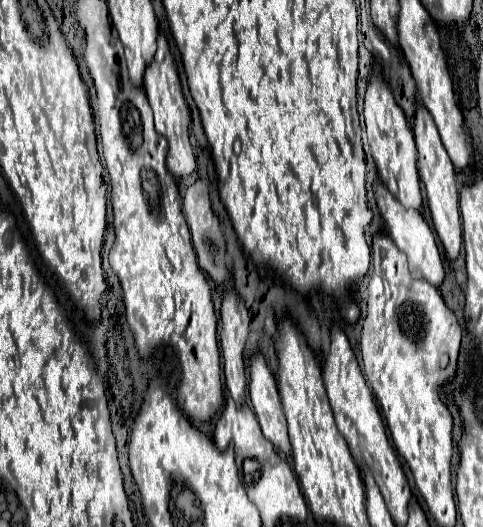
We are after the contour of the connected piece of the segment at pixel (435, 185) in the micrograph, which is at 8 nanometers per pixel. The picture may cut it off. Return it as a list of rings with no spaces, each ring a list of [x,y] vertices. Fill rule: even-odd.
[[[418,102],[416,116],[414,116],[414,138],[418,146],[418,174],[420,180],[426,186],[426,196],[428,196],[428,206],[432,212],[432,222],[438,232],[438,238],[448,254],[450,260],[456,260],[462,248],[462,220],[460,220],[460,206],[458,206],[458,188],[454,180],[454,166],[448,158],[448,152],[442,146],[442,140],[436,124],[432,122],[432,114],[424,110],[424,104]]]

